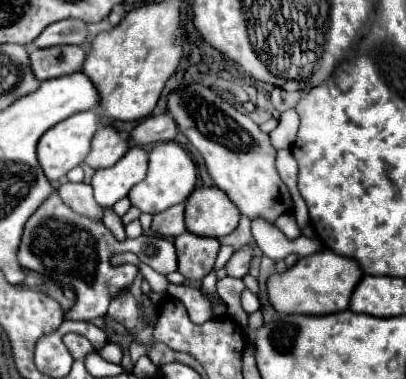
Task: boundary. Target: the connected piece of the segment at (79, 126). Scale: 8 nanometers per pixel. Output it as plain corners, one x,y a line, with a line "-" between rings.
93,110
73,114
73,118
67,118
65,122
59,122
53,128
49,128
37,144
37,158
39,158
39,164
45,172
45,176
53,182
53,180
59,180
61,176
65,176
71,168
79,166
85,160
85,156
89,154
89,144
91,144
91,138
95,132
97,132
97,114

